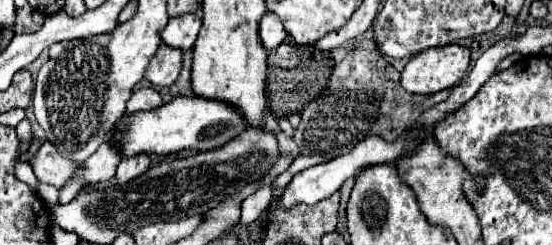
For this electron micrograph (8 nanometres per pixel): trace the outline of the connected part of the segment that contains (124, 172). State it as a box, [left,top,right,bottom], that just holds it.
[116,155,150,185]

